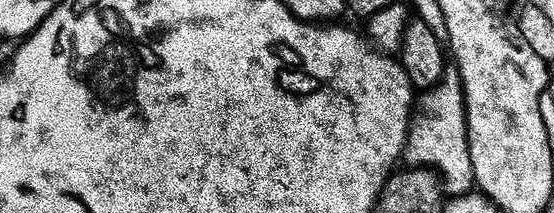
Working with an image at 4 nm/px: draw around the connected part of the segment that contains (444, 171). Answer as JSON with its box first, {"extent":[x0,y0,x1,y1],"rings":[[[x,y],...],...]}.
{"extent":[405,75,477,197],"rings":[[[446,75],[436,88],[426,91],[416,101],[413,118],[409,122],[409,137],[405,143],[406,161],[415,168],[428,168],[437,172],[450,197],[468,196],[474,191],[477,179],[469,149],[469,123],[465,109],[465,91],[461,77]]]}

